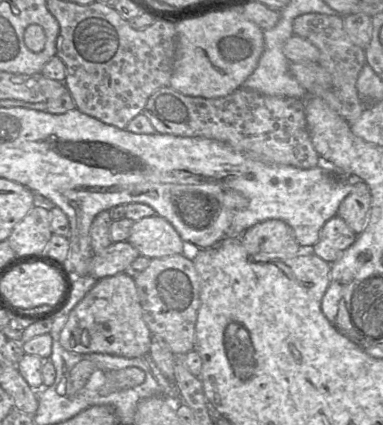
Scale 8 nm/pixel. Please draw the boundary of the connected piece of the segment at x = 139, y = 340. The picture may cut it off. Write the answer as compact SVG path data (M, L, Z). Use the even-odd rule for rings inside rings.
M119 273L99 279L70 312L60 333L60 343L69 352L103 353L126 358L149 356L152 333L143 319L135 279Z

